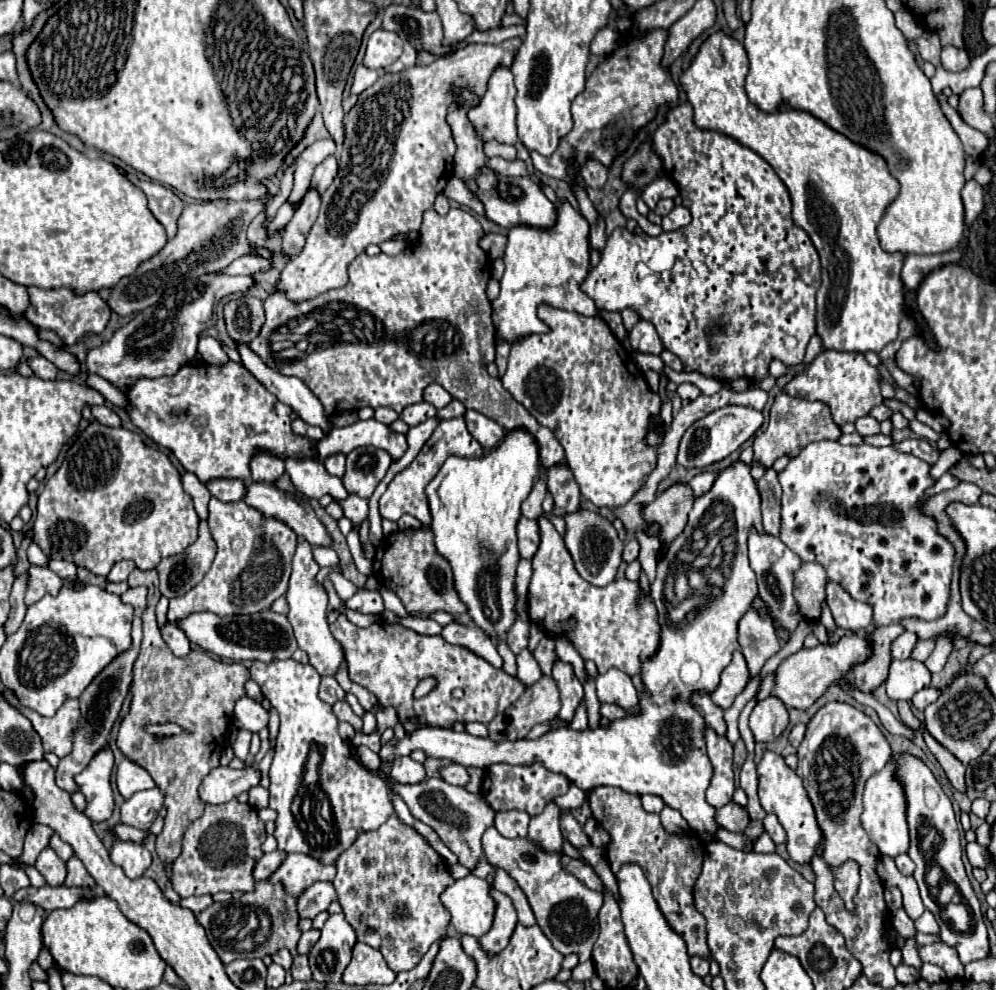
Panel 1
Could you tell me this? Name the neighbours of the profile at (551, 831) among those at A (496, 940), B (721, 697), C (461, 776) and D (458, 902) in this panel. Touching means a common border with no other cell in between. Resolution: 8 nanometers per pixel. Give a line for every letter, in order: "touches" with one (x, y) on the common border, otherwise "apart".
A: apart
B: apart
C: apart
D: apart

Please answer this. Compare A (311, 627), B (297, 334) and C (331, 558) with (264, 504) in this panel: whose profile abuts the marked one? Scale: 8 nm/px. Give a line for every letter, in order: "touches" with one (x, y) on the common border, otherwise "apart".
A: touches (307, 541)
B: apart
C: touches (323, 546)

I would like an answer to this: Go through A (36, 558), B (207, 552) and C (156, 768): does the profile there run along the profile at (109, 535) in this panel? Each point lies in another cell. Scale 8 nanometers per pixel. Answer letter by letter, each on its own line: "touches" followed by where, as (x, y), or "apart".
A: touches (41, 550)
B: touches (182, 549)
C: touches (144, 570)

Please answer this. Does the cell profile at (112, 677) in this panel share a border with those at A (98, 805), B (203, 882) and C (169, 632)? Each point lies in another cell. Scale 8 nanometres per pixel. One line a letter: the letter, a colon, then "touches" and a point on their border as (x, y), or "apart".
A: touches (86, 767)
B: apart
C: apart

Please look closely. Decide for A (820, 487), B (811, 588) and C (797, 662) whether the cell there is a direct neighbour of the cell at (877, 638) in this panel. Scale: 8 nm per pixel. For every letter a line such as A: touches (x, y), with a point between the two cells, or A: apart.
A: touches (887, 625)
B: apart
C: touches (868, 653)

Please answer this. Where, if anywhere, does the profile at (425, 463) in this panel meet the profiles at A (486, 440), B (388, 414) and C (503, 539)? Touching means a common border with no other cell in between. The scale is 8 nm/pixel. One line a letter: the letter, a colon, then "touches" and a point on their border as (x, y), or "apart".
A: touches (471, 434)
B: apart
C: touches (437, 472)

